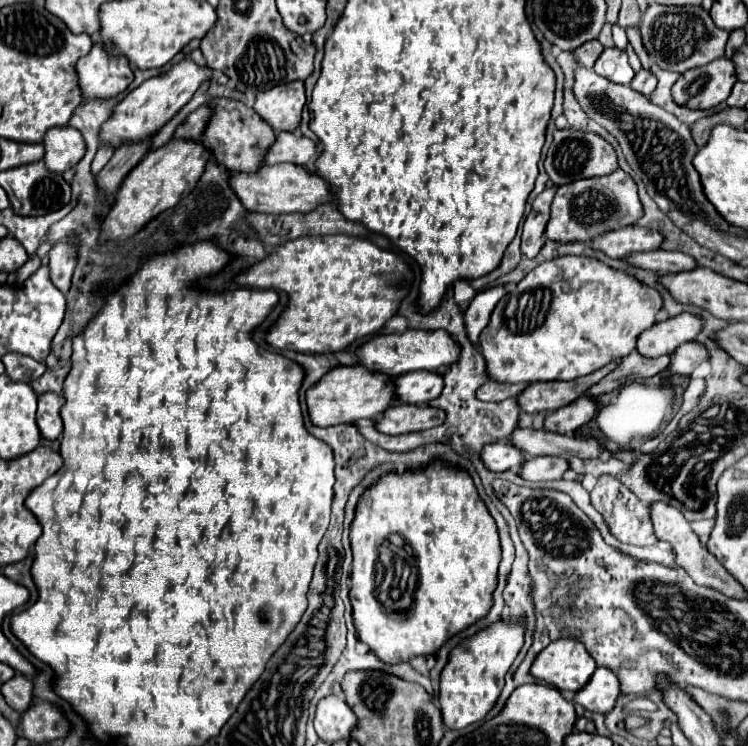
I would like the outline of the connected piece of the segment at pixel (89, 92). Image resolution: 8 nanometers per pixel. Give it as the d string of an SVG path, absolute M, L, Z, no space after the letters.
M95 43L93 49L77 61L77 75L85 99L117 97L133 79L127 59L109 57L99 43Z

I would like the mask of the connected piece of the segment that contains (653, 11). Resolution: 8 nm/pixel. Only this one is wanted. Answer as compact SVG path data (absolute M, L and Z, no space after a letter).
M649 5L641 21L641 35L645 49L655 65L667 71L685 73L693 67L703 67L719 57L723 57L729 33L715 27L709 13L703 7L663 7Z

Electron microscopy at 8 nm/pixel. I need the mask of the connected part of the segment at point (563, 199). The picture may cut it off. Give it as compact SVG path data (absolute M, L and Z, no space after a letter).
M617 169L605 177L579 179L569 185L561 185L551 205L551 219L545 229L545 237L555 243L593 241L597 235L615 231L619 227L635 225L643 217L643 205L637 195L637 185L629 173Z

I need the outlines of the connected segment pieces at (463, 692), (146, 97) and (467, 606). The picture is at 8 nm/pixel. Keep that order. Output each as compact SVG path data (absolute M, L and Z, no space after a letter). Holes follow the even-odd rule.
M499 619L497 623L459 643L449 653L449 661L441 671L441 691L439 691L443 723L447 729L463 729L475 721L481 721L489 713L505 685L505 673L509 671L519 649L523 647L523 637L525 637L523 619L519 621Z
M183 59L175 63L169 71L147 79L135 91L131 91L121 103L117 103L113 117L107 123L103 123L99 139L109 141L115 147L119 147L121 141L145 139L147 135L159 131L183 105L191 101L195 91L211 79L213 79L213 71L209 67L199 67L191 59Z
M435 459L421 471L405 471L403 475L391 471L381 475L359 497L349 541L353 551L349 599L353 605L355 629L359 639L365 641L369 649L385 663L409 661L415 655L425 657L439 651L449 637L487 615L493 605L497 567L501 561L499 533L491 513L485 507L485 501L481 501L477 495L473 479L465 469ZM391 537L399 539L397 565L391 569L391 583L397 583L397 591L393 589L393 597L389 599L379 599L379 549Z

